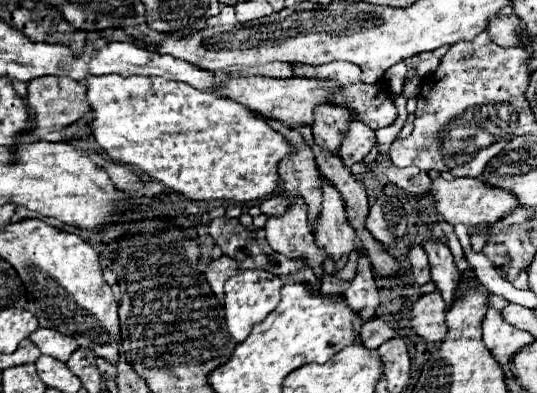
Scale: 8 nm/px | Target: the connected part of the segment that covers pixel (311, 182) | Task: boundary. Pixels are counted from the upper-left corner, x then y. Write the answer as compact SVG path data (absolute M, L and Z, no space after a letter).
M267 120L267 124L281 132L289 144L295 144L295 152L281 160L279 176L291 200L297 196L305 198L305 204L309 206L309 220L313 224L313 218L321 212L321 182L313 152L295 128L289 128L279 120Z

